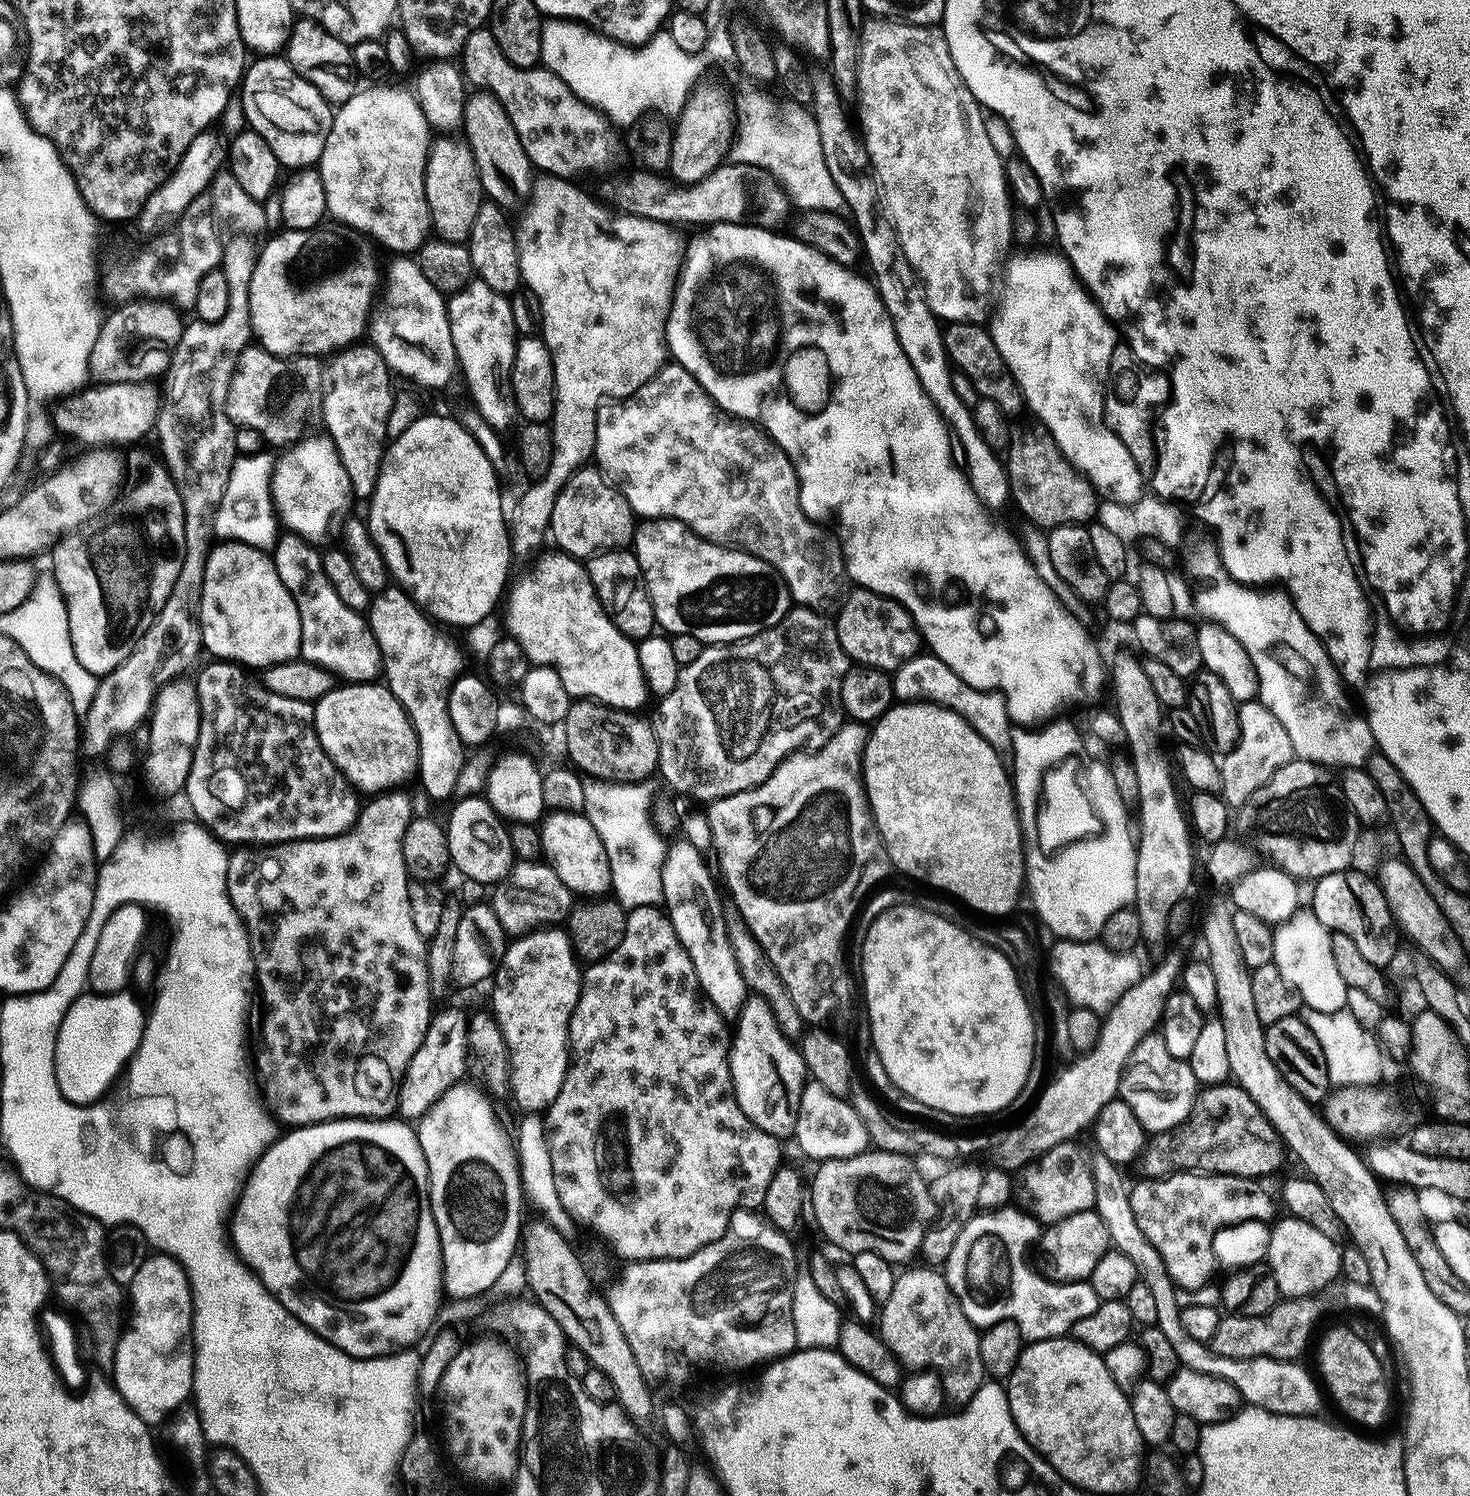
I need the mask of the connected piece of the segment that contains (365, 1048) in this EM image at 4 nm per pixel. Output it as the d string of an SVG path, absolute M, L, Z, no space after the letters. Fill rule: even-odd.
M389 790L373 795L372 800L360 809L360 817L343 836L331 836L326 840L294 840L291 844L269 847L265 856L252 864L251 851L236 850L228 857L228 897L234 910L244 923L245 934L251 952L254 984L260 987L260 1000L264 1003L264 1021L260 1024L260 1053L256 1056L254 1076L265 1109L281 1125L303 1126L321 1124L327 1120L383 1120L393 1115L396 1107L395 1091L410 1058L418 1054L418 1046L426 1038L426 1030L434 1015L434 1000L430 997L427 978L428 940L414 926L410 918L410 894L408 893L408 867L402 858L402 838L406 826L414 815L412 800L404 790Z

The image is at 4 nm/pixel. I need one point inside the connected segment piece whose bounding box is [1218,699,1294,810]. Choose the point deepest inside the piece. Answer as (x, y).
(1263, 746)

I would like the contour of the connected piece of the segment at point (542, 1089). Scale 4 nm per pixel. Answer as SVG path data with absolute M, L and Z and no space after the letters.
M545 926L537 928L530 932L525 932L523 936L517 936L509 943L508 949L504 951L504 956L496 966L494 973L494 981L496 985L492 988L492 1008L491 1015L496 1017L496 1025L502 1030L502 1038L508 1047L508 1067L511 1068L511 1099L516 1099L516 1104L528 1114L543 1113L554 1102L554 1098L558 1098L558 1090L562 1090L562 1082L566 1078L566 1070L568 1069L568 1061L570 1053L568 1050L568 1031L570 1030L570 1018L574 1014L574 1010L578 1006L578 998L580 997L580 982L582 979L582 964L578 959L571 936L563 927Z

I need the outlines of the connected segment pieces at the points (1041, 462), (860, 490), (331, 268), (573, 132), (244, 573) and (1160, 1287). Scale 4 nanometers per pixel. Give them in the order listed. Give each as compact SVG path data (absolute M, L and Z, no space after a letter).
M1031 423L1015 425L1008 439L1006 471L1008 485L1012 491L1011 503L1013 505L1016 503L1020 507L1021 514L1032 523L1032 526L1040 530L1051 530L1067 524L1087 525L1095 517L1092 515L1096 512L1096 500L1098 501L1096 489L1058 450L1058 442L1054 442L1050 430L1046 430L1046 426L1042 423Z
M751 222L710 224L697 232L700 233L689 244L687 241L683 249L680 280L672 295L666 322L664 339L671 359L694 374L702 390L706 390L708 397L723 412L745 422L755 422L787 454L800 479L800 501L805 514L820 522L825 519L823 516L836 512L836 520L840 523L838 539L844 550L844 567L848 570L849 581L856 588L865 588L898 601L912 615L912 621L920 631L920 639L931 655L946 662L946 666L950 666L950 670L954 670L962 682L970 682L970 686L978 690L1002 693L1013 725L1028 726L1033 722L1045 721L1056 714L1051 712L1058 711L1068 703L1071 696L1076 700L1082 699L1084 691L1091 684L1105 679L1101 649L1096 649L1095 642L1084 629L1085 625L1061 604L1050 586L1046 586L1021 545L1012 541L1011 536L988 517L991 516L989 509L977 498L963 471L954 463L954 441L948 425L938 414L934 402L930 402L926 390L922 390L922 382L918 382L918 374L914 374L914 366L910 366L910 358L906 358L894 334L894 326L886 314L882 298L876 293L875 285L865 277L864 281L856 270L834 262L792 234L779 236L779 231L758 228Z
M336 228L280 230L273 240L265 239L258 266L254 266L254 278L250 278L250 322L255 343L270 354L324 358L337 350L352 348L363 341L363 336L365 339L374 316L372 303L380 288L378 248L371 236L354 228Z
M488 26L474 29L466 38L462 51L463 58L462 75L465 81L473 89L486 91L494 98L498 98L498 102L502 102L506 114L510 114L510 122L514 122L514 130L518 130L518 138L522 138L522 150L526 150L533 169L550 176L574 178L579 171L596 168L599 164L607 162L609 123L597 109L582 102L574 94L574 90L570 90L566 82L562 82L562 78L558 78L543 66L534 68L514 66L506 58L506 54L498 50L498 42L494 42L494 34Z
M235 542L217 543L208 553L199 617L200 643L209 657L248 670L263 670L300 656L302 622L298 618L298 606L294 606L294 598L290 598L290 590L282 586L282 578L278 578L278 570L267 551Z
M1101 1159L1099 1161L1096 1207L1094 1210L1106 1222L1107 1229L1110 1230L1112 1235L1115 1251L1126 1254L1126 1258L1130 1258L1130 1262L1134 1262L1137 1277L1150 1286L1151 1294L1155 1297L1155 1307L1158 1310L1155 1327L1160 1328L1162 1334L1166 1334L1170 1346L1174 1346L1174 1354L1178 1354L1181 1365L1190 1370L1198 1370L1198 1374L1210 1374L1214 1378L1225 1380L1238 1392L1241 1401L1245 1405L1261 1408L1274 1414L1282 1414L1283 1416L1316 1416L1319 1413L1322 1388L1318 1383L1317 1377L1313 1373L1312 1377L1303 1368L1303 1363L1291 1360L1275 1360L1265 1356L1262 1358L1222 1358L1222 1354L1214 1354L1214 1350L1208 1344L1198 1342L1198 1338L1190 1338L1190 1334L1186 1334L1186 1330L1182 1326L1182 1318L1180 1317L1182 1303L1177 1296L1178 1289L1176 1284L1166 1270L1166 1262L1162 1262L1162 1254L1158 1254L1158 1250L1154 1250L1154 1246L1146 1238L1146 1234L1142 1234L1142 1230L1138 1226L1138 1218L1134 1218L1134 1206L1132 1205L1129 1181L1124 1181L1124 1176L1120 1172L1123 1171L1117 1165L1109 1162L1109 1160Z

